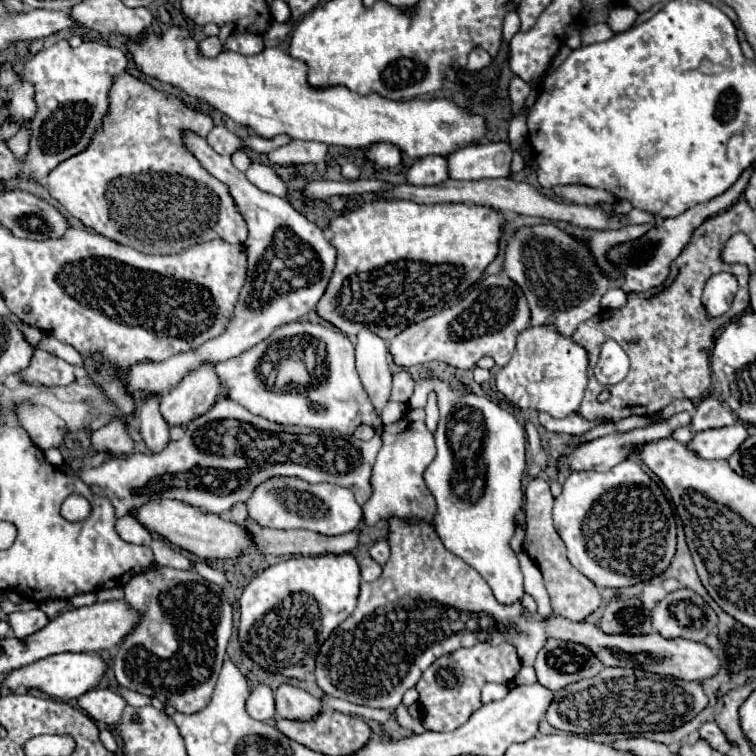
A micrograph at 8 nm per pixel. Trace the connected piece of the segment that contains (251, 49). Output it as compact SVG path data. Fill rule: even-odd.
M230 34L226 42L226 50L234 50L240 54L252 56L264 50L264 42L260 34Z

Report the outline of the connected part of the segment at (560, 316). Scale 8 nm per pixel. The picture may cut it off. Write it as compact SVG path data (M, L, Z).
M554 224L518 230L506 246L504 270L524 292L532 312L532 326L552 324L562 336L572 336L580 322L600 312L600 298L610 286L596 268L586 244Z

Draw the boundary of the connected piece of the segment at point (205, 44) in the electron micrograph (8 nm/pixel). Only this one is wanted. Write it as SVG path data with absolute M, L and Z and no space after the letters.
M216 36L204 38L204 40L198 44L198 52L200 52L200 56L204 56L204 58L214 58L214 56L218 56L222 50L224 50L224 46L220 46L220 42L218 42Z

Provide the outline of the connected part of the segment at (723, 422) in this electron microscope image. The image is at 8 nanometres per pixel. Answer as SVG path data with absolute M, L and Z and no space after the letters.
M708 396L704 398L698 406L696 412L692 416L692 424L690 430L692 432L702 432L702 430L710 430L710 428L722 428L722 426L730 426L736 424L736 416L734 412L722 406L722 402L718 402L716 398Z

